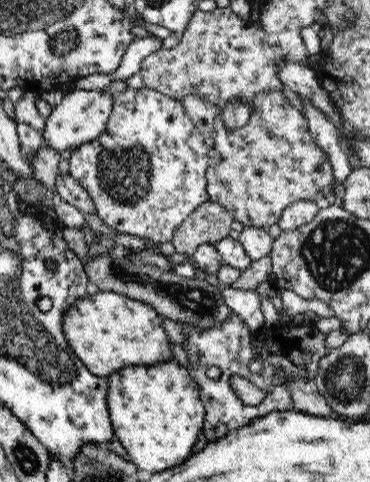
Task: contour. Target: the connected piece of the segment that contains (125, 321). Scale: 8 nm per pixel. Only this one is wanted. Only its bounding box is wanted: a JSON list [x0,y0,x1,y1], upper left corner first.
[64,291,174,377]

